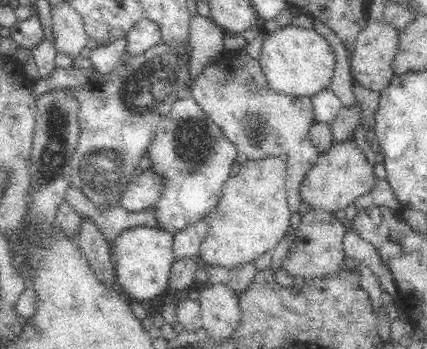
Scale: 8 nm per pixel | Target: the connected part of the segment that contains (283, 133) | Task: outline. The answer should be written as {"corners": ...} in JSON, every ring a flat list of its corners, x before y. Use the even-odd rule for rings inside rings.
{"corners":[[228,51,221,59,206,66,198,76,190,79,185,93,194,97,198,106,221,128,222,134,236,147,237,152,244,152,248,159,255,161,278,155,287,156,287,199,290,214,296,212,300,202,302,178,314,166,320,155,309,137,310,128,315,122,311,97,293,97,274,92,262,73,260,61,240,51,233,53]]}

